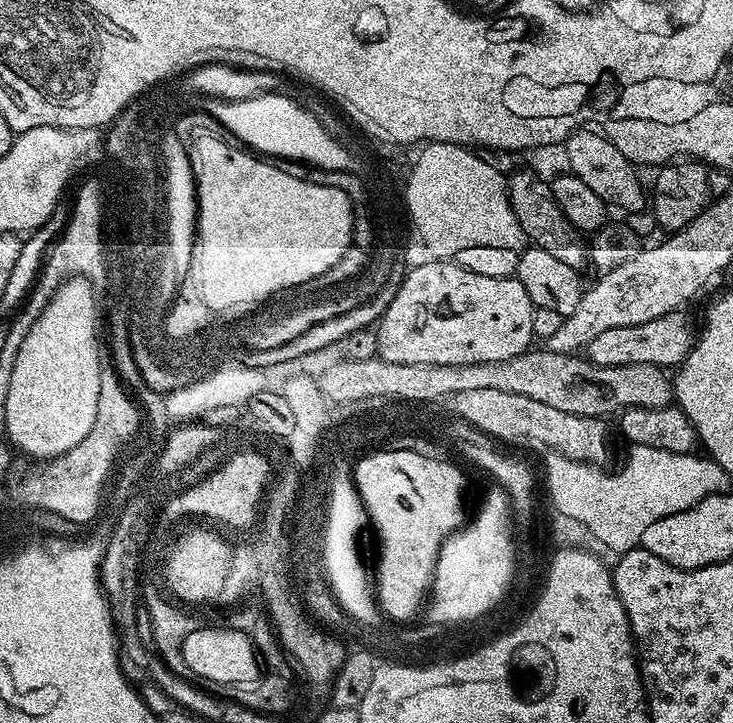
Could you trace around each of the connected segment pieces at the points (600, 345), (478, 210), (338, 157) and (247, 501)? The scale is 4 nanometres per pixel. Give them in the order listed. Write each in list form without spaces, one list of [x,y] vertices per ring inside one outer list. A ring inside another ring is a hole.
[[[677,310],[662,314],[662,318],[650,318],[650,322],[642,322],[638,326],[618,326],[614,330],[605,330],[586,345],[587,359],[598,366],[656,364],[665,370],[679,366],[698,335],[697,329],[692,329],[692,320],[686,313],[687,311]]]
[[[429,143],[420,150],[420,157],[404,186],[409,190],[412,213],[415,213],[416,224],[419,225],[415,235],[432,251],[433,257],[454,258],[458,250],[467,250],[469,246],[506,246],[506,250],[525,247],[524,231],[522,226],[518,226],[518,218],[514,218],[514,210],[510,206],[505,173],[487,164],[482,157],[475,156],[480,154],[459,144]]]
[[[280,92],[261,94],[234,102],[220,101],[214,97],[209,97],[206,100],[206,107],[224,128],[229,129],[235,137],[243,140],[247,147],[257,153],[307,165],[311,160],[318,160],[318,162],[340,166],[340,168],[350,166],[352,162],[348,162],[342,148],[337,148],[335,145],[328,154],[326,146],[330,140],[322,132],[324,125],[315,120],[309,123],[307,107],[300,106],[284,95]]]
[[[254,450],[253,452],[236,452],[233,454],[232,457],[229,458],[228,461],[225,462],[224,465],[221,466],[221,468],[216,468],[213,470],[212,473],[209,474],[208,477],[205,478],[205,480],[200,480],[197,482],[197,484],[192,484],[187,487],[185,487],[183,490],[181,490],[179,493],[177,493],[175,496],[171,497],[171,499],[168,501],[167,504],[165,504],[162,508],[162,512],[184,512],[188,518],[198,518],[201,516],[205,511],[209,512],[210,514],[216,515],[216,516],[248,516],[248,520],[251,520],[252,517],[252,509],[255,507],[256,497],[259,496],[259,490],[261,485],[264,482],[265,479],[265,473],[266,469],[264,466],[264,463],[262,459],[260,459],[260,452]]]

